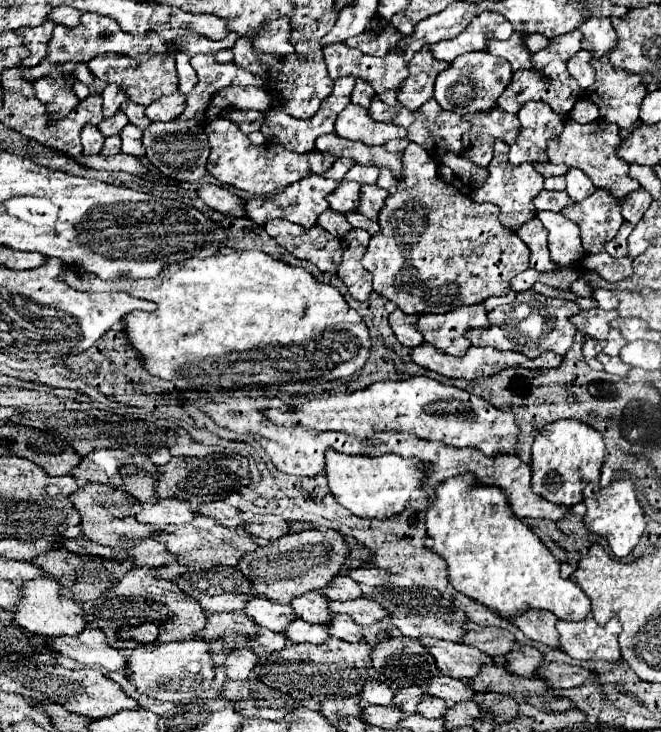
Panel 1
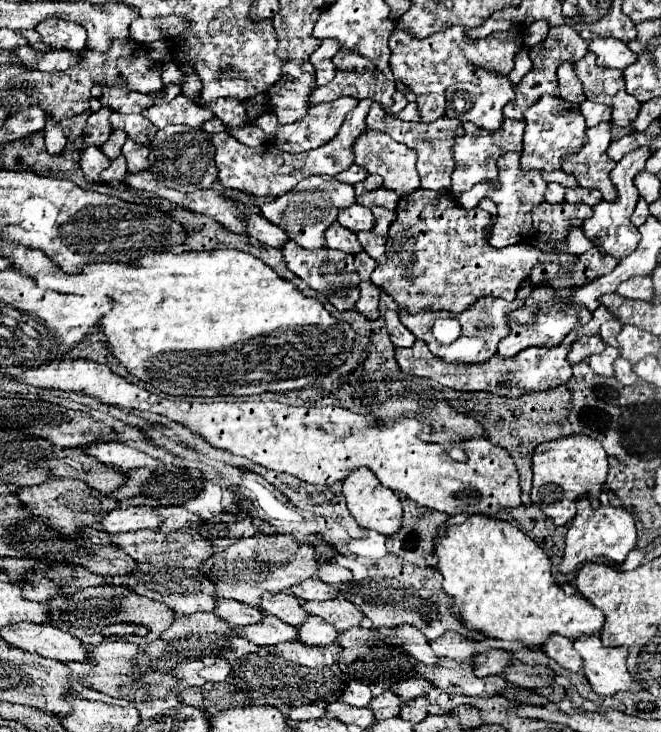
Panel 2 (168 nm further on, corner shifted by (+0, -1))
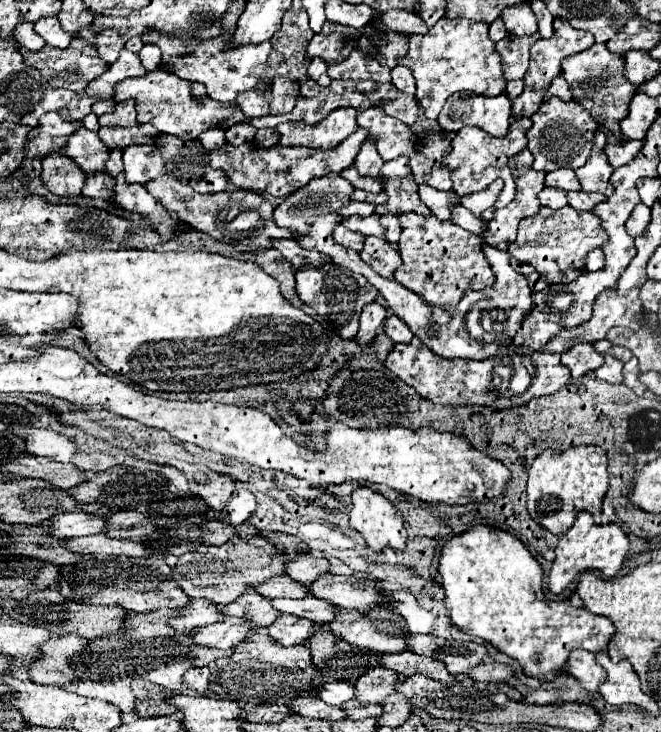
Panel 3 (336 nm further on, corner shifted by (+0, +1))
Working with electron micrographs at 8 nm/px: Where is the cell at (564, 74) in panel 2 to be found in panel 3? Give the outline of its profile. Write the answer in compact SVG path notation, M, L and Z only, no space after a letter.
M557 76L557 78L551 82L551 86L549 86L549 90L547 90L545 100L549 100L551 96L557 96L557 98L561 98L561 100L565 100L565 102L573 98L573 94L571 94L571 90L569 90L569 86L567 86L565 78Z

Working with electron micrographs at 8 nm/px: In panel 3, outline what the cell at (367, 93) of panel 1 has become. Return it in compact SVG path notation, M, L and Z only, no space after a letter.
M357 128L355 134L351 134L347 140L341 142L341 146L333 150L287 148L287 146L275 146L267 150L263 146L257 146L257 142L247 142L241 146L225 144L219 150L213 150L209 156L211 156L211 166L225 170L225 174L237 188L285 198L293 194L293 190L299 190L301 186L309 184L313 178L321 178L327 174L341 174L345 168L353 164L357 150L361 148L361 142L365 142L365 138L367 132Z

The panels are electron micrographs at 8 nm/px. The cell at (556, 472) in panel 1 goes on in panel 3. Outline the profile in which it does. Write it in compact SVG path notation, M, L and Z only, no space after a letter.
M575 446L565 452L545 450L529 468L527 510L535 522L561 536L573 526L579 512L591 512L595 522L601 524L601 504L607 488L607 454L599 446Z

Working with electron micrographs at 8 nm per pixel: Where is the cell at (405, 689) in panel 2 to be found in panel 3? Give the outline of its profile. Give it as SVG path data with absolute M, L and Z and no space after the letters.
M373 668L355 682L355 690L357 690L355 700L365 704L367 702L377 704L385 700L385 696L395 692L395 682L397 682L397 674L393 674L393 670Z

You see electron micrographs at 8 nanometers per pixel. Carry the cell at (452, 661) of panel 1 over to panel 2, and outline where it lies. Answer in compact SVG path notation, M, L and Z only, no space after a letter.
M403 624L397 628L381 628L379 632L381 632L381 638L385 640L385 644L405 648L409 654L413 654L415 660L419 660L423 664L435 664L437 660L441 660L437 656L437 652L431 648L425 634L409 624Z

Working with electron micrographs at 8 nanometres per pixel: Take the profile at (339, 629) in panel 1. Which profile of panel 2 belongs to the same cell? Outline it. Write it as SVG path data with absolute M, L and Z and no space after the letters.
M309 616L305 624L299 626L301 636L299 640L311 646L331 646L337 644L337 632L333 628L333 624L317 618L317 616Z

